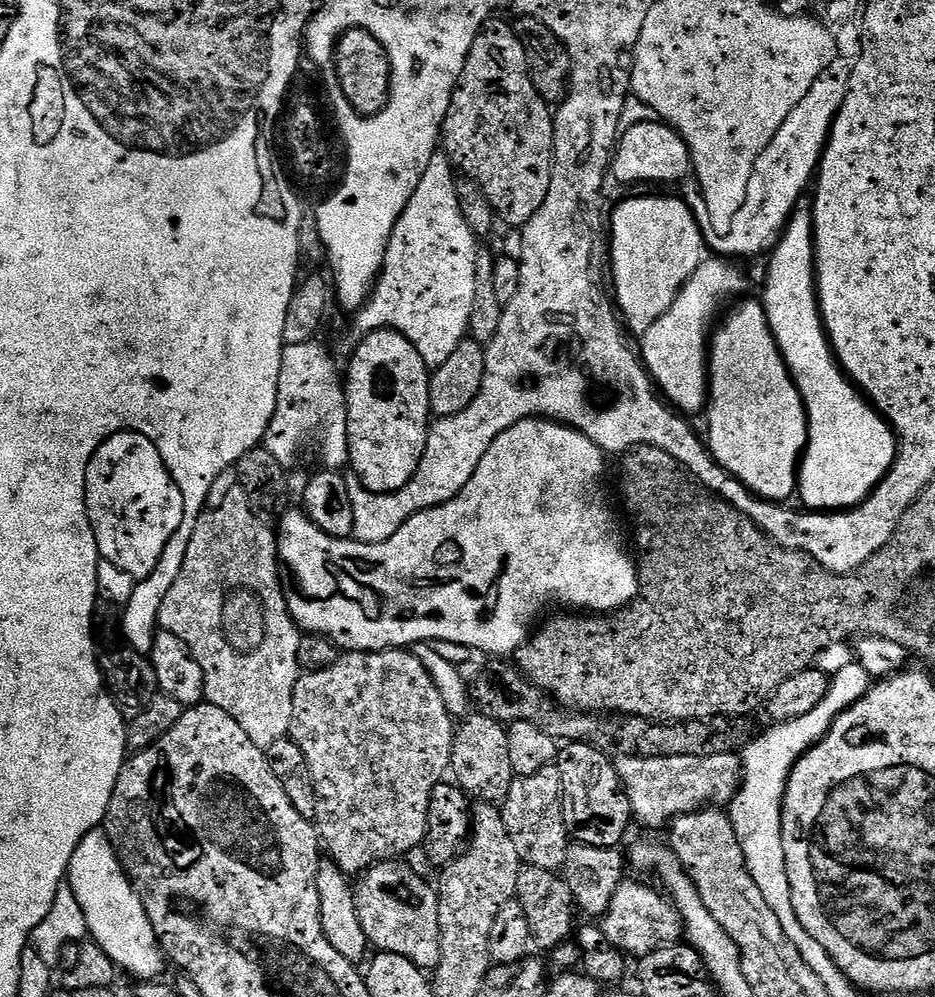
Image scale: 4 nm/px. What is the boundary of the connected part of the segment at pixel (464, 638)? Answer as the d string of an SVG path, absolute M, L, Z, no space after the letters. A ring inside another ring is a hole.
M552 418L519 420L494 438L482 462L474 470L470 482L466 482L464 489L454 499L447 500L444 504L437 504L435 508L417 511L414 516L416 524L401 523L389 540L380 538L376 540L377 544L366 544L354 538L346 544L346 536L334 542L334 535L331 540L328 540L328 536L324 538L322 534L318 534L314 528L308 528L300 520L298 526L293 526L287 521L277 548L280 559L298 585L299 593L304 596L304 608L300 610L300 617L304 619L304 624L309 625L313 633L325 632L329 636L325 636L329 641L335 642L341 649L353 652L379 652L385 648L416 646L412 644L428 642L429 633L439 633L439 640L464 644L472 650L485 648L488 652L506 652L510 649L510 651L519 649L520 645L529 639L528 627L532 623L533 625L537 623L536 615L547 604L569 604L572 607L569 609L587 610L592 614L611 614L631 604L642 591L642 576L641 573L640 576L636 573L636 564L624 549L620 520L616 517L611 502L608 501L607 490L604 489L604 452L588 435L587 431L564 422L557 422ZM296 532L304 532L306 537L301 540L296 536ZM362 566L368 570L368 578L370 574L374 576L372 580L366 580L366 584L362 574L356 572Z

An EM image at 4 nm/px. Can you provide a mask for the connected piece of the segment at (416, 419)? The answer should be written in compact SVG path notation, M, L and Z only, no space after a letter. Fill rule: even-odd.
M393 328L369 332L356 346L348 368L346 364L350 464L369 493L396 492L415 478L428 445L429 361L417 345Z

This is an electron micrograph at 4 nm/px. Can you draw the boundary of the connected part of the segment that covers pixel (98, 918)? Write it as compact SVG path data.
M104 828L92 829L76 848L69 864L68 880L73 884L72 893L83 909L91 939L98 943L113 963L119 968L135 974L138 980L154 980L168 964L160 936L147 914L145 897L135 890L133 881L127 876L114 851L106 845L108 834Z

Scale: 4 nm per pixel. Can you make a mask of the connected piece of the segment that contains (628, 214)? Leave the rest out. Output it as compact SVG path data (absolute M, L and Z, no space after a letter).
M638 196L620 203L614 212L611 211L610 217L614 256L612 287L616 291L619 310L629 321L634 323L635 320L639 326L647 326L670 308L685 282L707 257L708 242L706 236L704 240L701 224L709 221L708 211L700 198L689 205L672 196Z

